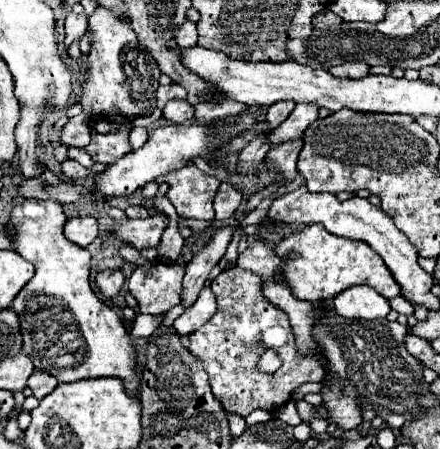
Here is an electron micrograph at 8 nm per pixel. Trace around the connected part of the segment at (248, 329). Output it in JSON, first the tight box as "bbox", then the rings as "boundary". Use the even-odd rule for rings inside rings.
{"bbox":[190,267,326,417],"boundary":[[[238,267],[224,269],[212,281],[212,291],[218,301],[216,315],[206,325],[202,325],[202,331],[194,331],[190,335],[190,353],[202,361],[214,397],[228,413],[236,413],[240,417],[250,415],[254,409],[276,411],[292,397],[296,387],[308,381],[322,383],[326,375],[324,367],[312,357],[298,357],[294,333],[286,313],[272,309],[272,305],[262,297],[260,289],[260,275]],[[270,347],[282,359],[282,365],[274,375],[258,371],[258,359]]]}

